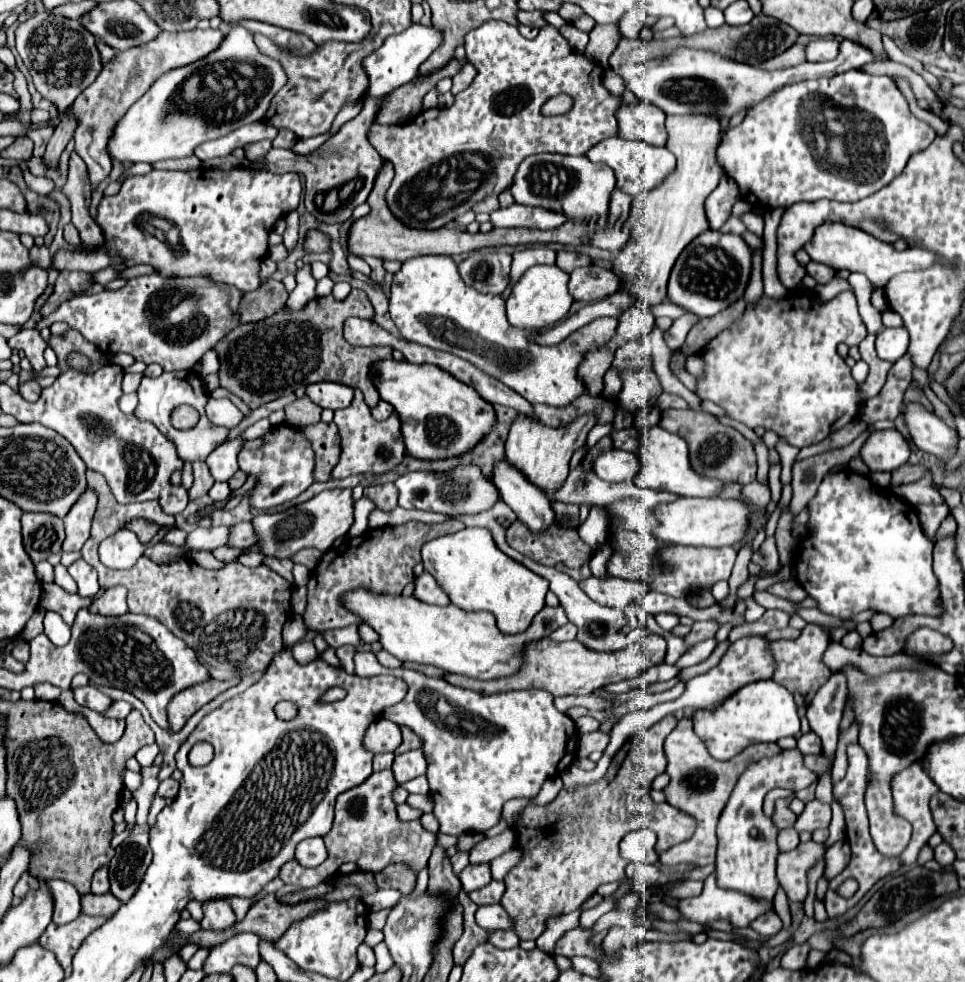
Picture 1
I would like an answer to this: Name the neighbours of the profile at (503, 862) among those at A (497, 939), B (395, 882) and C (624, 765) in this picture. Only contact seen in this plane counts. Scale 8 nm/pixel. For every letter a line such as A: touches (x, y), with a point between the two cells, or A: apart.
A: apart
B: apart
C: touches (517, 862)

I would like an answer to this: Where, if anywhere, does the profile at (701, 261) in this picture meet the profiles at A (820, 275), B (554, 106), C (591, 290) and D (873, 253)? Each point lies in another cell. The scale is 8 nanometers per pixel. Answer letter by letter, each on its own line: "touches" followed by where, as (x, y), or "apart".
A: apart
B: apart
C: apart
D: apart

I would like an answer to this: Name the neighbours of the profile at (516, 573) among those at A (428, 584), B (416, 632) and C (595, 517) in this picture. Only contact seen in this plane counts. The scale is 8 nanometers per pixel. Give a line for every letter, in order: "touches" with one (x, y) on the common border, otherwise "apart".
A: touches (439, 585)
B: touches (496, 619)
C: apart

